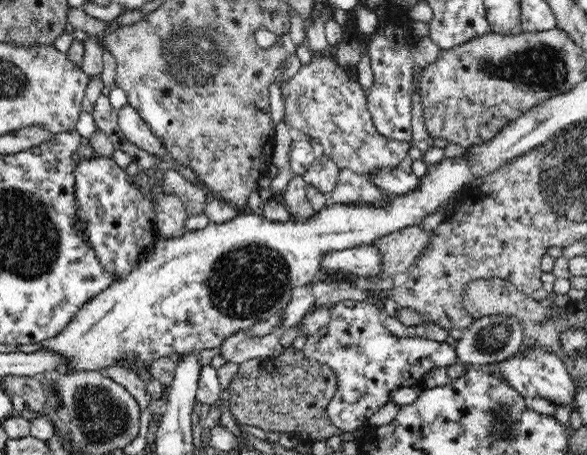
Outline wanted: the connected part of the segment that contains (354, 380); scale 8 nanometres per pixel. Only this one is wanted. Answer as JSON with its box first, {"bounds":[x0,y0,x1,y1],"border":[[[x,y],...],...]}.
{"bounds":[302,301,471,432],"border":[[[338,301],[331,306],[329,315],[329,323],[325,327],[321,327],[315,335],[307,338],[302,351],[308,359],[315,359],[322,364],[327,363],[337,376],[337,389],[327,405],[326,414],[331,424],[336,425],[343,432],[353,432],[358,427],[368,426],[368,419],[371,415],[381,405],[385,405],[389,401],[389,391],[399,389],[399,377],[403,379],[401,381],[403,387],[409,387],[409,385],[413,387],[415,375],[423,380],[423,375],[437,367],[451,367],[457,363],[462,363],[464,368],[471,365],[462,362],[461,358],[457,356],[455,347],[447,344],[447,342],[414,337],[402,338],[390,334],[382,322],[384,312],[381,311],[381,306],[373,304],[371,301]]]}

